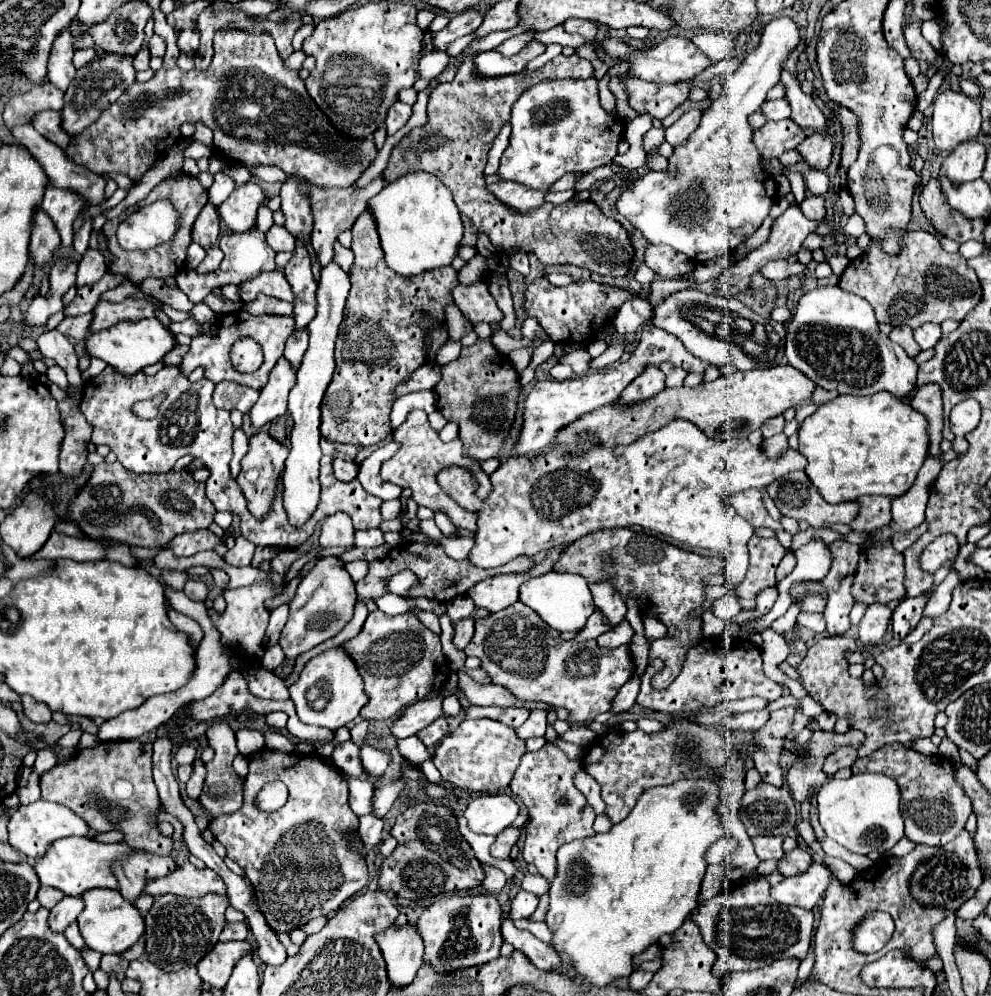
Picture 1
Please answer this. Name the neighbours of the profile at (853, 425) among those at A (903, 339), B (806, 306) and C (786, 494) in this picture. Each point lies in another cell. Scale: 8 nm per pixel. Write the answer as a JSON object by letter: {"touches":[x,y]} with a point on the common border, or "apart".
{"A":"apart","B":{"touches":[872,394]},"C":{"touches":[821,495]}}

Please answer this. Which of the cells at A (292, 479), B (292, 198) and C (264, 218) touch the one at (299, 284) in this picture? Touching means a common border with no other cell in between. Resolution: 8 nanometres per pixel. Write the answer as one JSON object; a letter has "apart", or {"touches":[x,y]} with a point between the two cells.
{"A":{"touches":[315,306]},"B":{"touches":[309,263]},"C":"apart"}

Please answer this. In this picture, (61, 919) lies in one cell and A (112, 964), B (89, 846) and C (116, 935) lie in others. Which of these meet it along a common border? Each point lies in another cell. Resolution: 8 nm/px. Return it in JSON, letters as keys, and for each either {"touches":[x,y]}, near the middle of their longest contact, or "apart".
{"A":"apart","B":{"touches":[72,895]},"C":{"touches":[83,909]}}

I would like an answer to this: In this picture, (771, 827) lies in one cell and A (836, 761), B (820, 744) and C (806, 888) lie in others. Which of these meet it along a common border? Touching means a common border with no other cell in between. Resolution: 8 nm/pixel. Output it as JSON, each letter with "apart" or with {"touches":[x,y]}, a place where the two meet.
{"A":"apart","B":{"touches":[790,794]},"C":"apart"}

